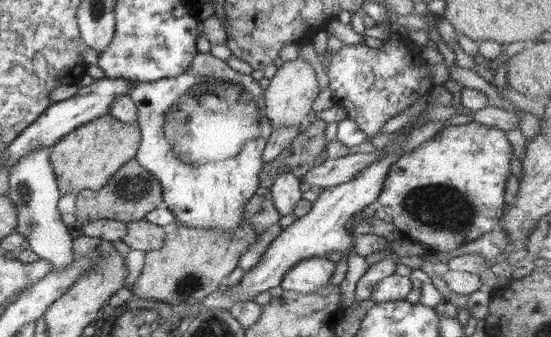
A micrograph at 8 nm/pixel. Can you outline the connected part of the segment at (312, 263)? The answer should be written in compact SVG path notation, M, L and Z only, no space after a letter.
M311 257L293 265L282 278L283 290L301 294L315 292L330 282L336 263L326 257Z

